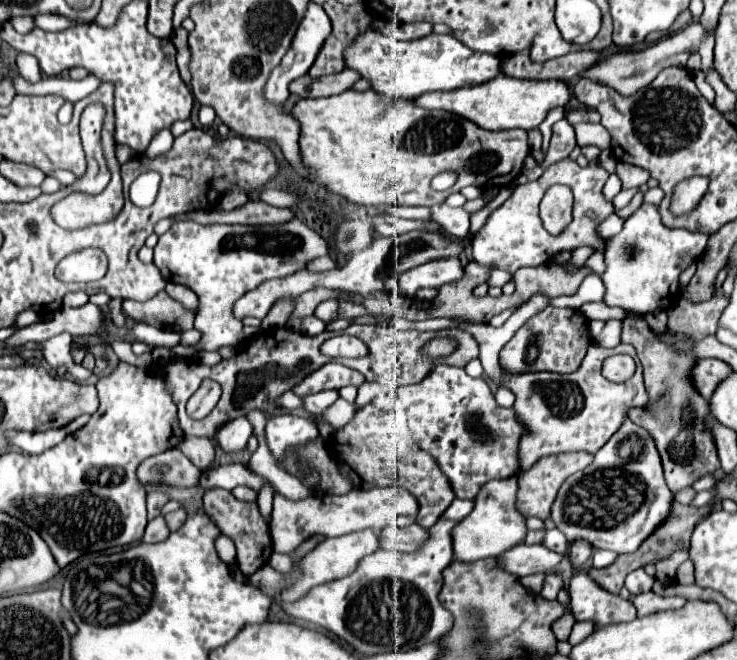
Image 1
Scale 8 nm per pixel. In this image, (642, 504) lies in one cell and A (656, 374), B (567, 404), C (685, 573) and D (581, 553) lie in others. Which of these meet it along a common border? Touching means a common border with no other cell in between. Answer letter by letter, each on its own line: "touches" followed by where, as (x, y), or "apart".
A: touches (657, 451)
B: touches (610, 437)
C: apart
D: touches (585, 541)

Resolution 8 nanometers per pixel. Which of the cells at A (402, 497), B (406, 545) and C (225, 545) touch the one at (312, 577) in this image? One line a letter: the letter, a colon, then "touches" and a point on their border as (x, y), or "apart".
A: touches (366, 528)
B: touches (378, 538)
C: apart

